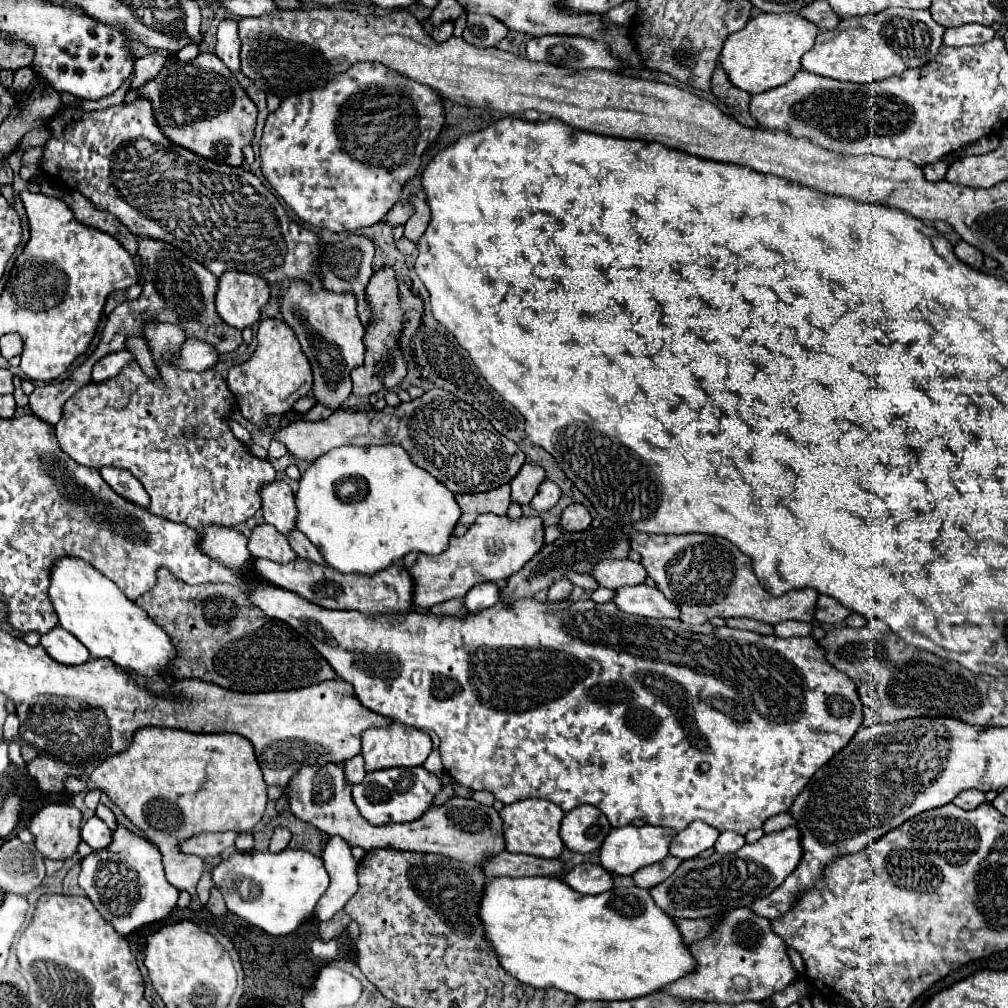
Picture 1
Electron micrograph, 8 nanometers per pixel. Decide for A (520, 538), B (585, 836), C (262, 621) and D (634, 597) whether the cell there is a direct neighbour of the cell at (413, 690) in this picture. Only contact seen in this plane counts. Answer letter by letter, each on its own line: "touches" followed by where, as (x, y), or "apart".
A: touches (420, 608)
B: touches (597, 808)
C: touches (319, 653)
D: touches (641, 615)

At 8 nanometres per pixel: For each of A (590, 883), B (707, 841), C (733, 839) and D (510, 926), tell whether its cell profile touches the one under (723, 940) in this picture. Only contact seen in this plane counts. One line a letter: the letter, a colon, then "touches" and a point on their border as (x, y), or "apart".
A: apart
B: apart
C: apart
D: touches (686, 974)

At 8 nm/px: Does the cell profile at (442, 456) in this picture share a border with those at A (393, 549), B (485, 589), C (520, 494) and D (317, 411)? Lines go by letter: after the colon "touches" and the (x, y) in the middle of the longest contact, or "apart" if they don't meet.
A: touches (393, 445)
B: apart
C: touches (517, 472)
D: touches (313, 420)

